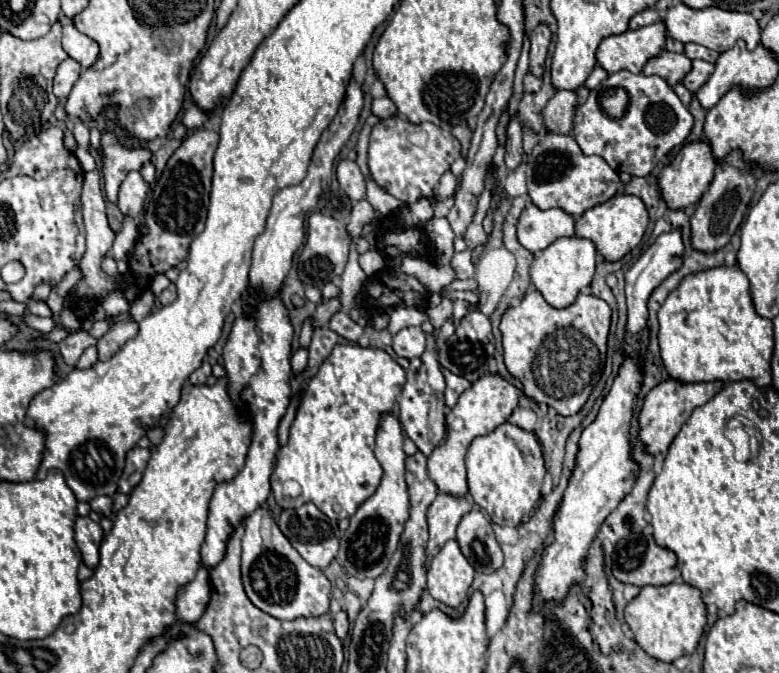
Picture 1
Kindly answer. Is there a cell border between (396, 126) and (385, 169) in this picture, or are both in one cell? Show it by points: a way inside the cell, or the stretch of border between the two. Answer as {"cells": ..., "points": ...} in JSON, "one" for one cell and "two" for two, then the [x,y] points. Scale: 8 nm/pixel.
{"cells":"one","points":[[394,148]]}

